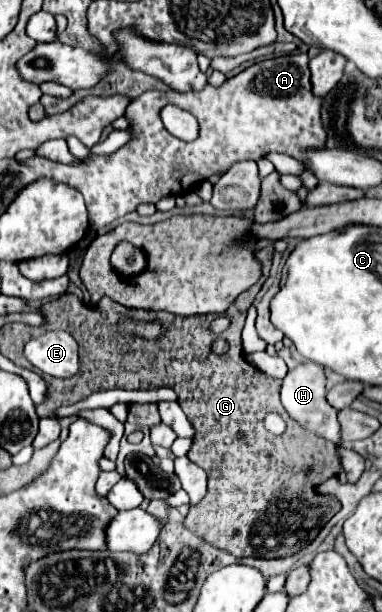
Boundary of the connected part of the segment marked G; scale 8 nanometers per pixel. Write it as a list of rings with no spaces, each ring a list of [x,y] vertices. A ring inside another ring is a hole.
[[[259,280],[255,286],[241,292],[229,308],[227,314],[231,316],[231,326],[227,328],[225,338],[229,340],[229,350],[225,354],[215,354],[211,350],[211,342],[223,338],[209,328],[217,314],[183,318],[165,310],[157,312],[139,308],[131,314],[123,304],[111,298],[101,298],[95,308],[87,308],[75,294],[69,292],[43,306],[47,328],[67,330],[77,340],[79,372],[67,380],[47,378],[41,374],[43,380],[47,380],[49,398],[43,406],[37,406],[37,414],[41,418],[55,416],[53,408],[77,404],[99,390],[155,386],[173,388],[179,396],[179,406],[197,432],[187,458],[201,466],[209,478],[207,496],[201,504],[191,506],[183,524],[211,546],[221,548],[235,558],[283,558],[309,546],[319,530],[341,510],[337,498],[319,494],[317,486],[333,476],[339,482],[355,482],[359,480],[365,464],[365,458],[361,458],[355,450],[337,444],[337,458],[333,442],[307,434],[307,430],[299,430],[279,402],[279,380],[263,374],[241,358],[241,328],[247,308],[253,304],[261,286],[263,282]],[[121,314],[129,314],[139,320],[157,320],[165,326],[165,334],[159,340],[127,336],[117,328],[117,318]],[[269,412],[279,414],[287,422],[285,434],[275,436],[265,430],[263,418]],[[239,432],[245,432],[243,440],[239,440]]]

